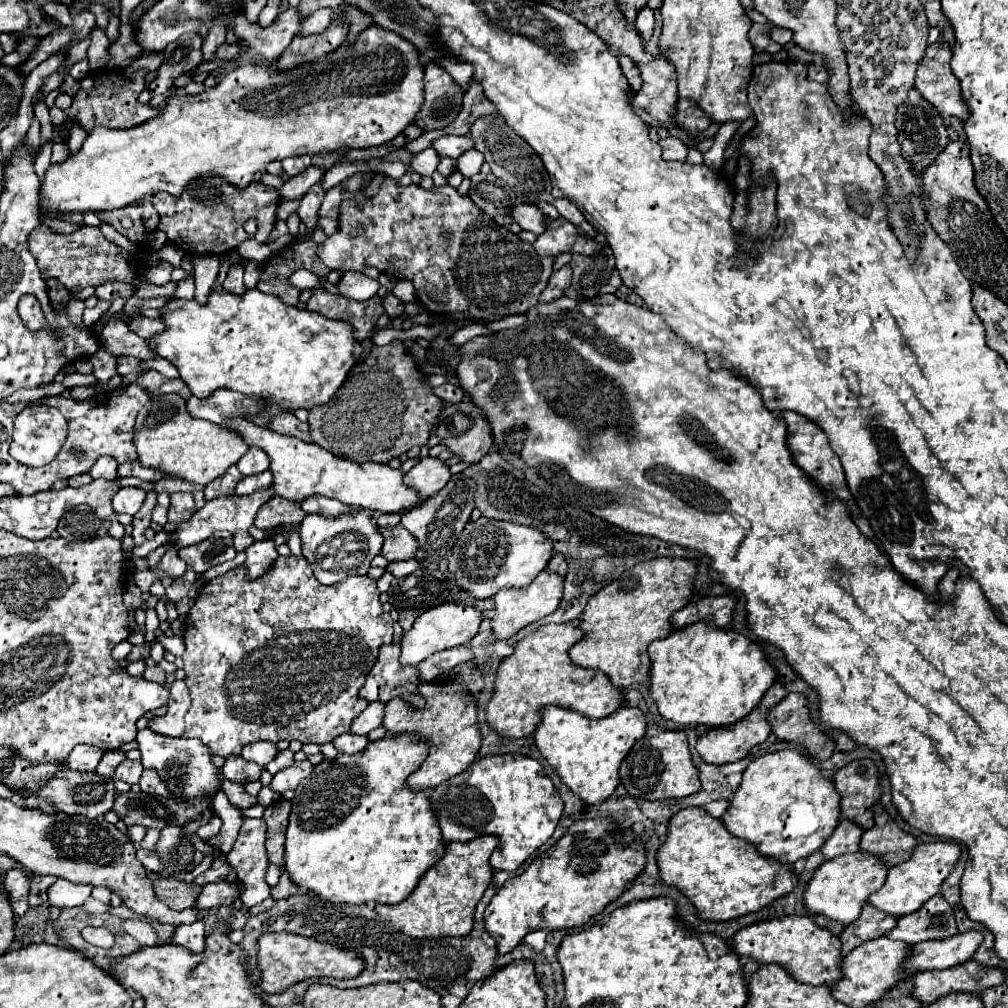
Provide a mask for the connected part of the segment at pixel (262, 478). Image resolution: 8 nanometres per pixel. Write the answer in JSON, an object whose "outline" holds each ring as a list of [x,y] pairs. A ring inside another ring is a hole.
{"outline":[[[266,470],[266,472],[260,472],[256,476],[246,476],[238,482],[236,486],[236,496],[252,496],[254,492],[258,490],[264,490],[264,488],[270,488],[272,484],[272,474]]]}

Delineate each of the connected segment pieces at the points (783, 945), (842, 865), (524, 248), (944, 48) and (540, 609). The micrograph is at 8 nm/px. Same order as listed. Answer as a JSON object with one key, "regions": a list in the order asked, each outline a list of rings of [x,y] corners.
{"regions":[[[[782,916],[744,926],[734,934],[732,950],[740,958],[750,958],[760,964],[778,964],[788,974],[792,974],[792,978],[796,978],[796,982],[800,984],[828,986],[840,978],[838,964],[842,956],[838,936],[832,936],[824,928],[816,926],[808,916]]],[[[868,852],[844,854],[840,858],[826,860],[812,874],[812,878],[804,890],[804,908],[810,912],[810,916],[822,914],[830,920],[850,924],[860,916],[860,910],[866,904],[866,898],[884,884],[886,872],[888,872],[888,868],[876,856],[872,856]]],[[[392,178],[384,180],[376,196],[366,198],[360,192],[344,196],[338,232],[318,246],[318,256],[330,270],[362,272],[366,266],[374,266],[384,274],[410,280],[416,288],[418,302],[428,312],[474,318],[482,324],[510,314],[526,314],[526,310],[538,302],[538,296],[554,270],[552,256],[540,256],[532,244],[526,244],[514,232],[500,228],[488,214],[474,206],[468,196],[460,196],[456,188],[448,184],[434,186],[432,190],[424,190],[416,184],[398,186]]],[[[938,40],[926,48],[924,58],[916,72],[916,90],[928,100],[942,118],[956,116],[964,120],[968,116],[968,106],[960,98],[958,78],[950,70],[952,50],[946,42]]],[[[540,572],[528,588],[522,588],[522,590],[504,588],[496,596],[492,596],[492,600],[494,600],[494,616],[492,616],[492,636],[494,636],[494,640],[508,640],[520,628],[552,614],[558,608],[558,602],[562,598],[562,586],[564,586],[562,576]]]]}

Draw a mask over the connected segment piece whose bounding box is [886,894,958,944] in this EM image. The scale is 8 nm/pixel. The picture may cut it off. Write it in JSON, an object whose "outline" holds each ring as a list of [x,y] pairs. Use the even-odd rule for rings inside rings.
{"outline":[[[932,896],[920,910],[900,916],[898,924],[886,932],[886,938],[906,944],[918,944],[924,940],[940,940],[954,936],[956,922],[950,904],[940,896]]]}

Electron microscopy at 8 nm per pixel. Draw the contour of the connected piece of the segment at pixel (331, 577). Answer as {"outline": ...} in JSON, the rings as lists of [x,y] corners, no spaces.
{"outline":[[[364,510],[356,516],[340,516],[340,518],[322,518],[316,514],[308,514],[300,524],[300,540],[302,540],[302,556],[308,560],[308,564],[314,570],[314,576],[324,582],[340,582],[348,574],[366,574],[370,568],[370,558],[374,558],[384,538],[378,534],[378,524],[374,518]]]}

